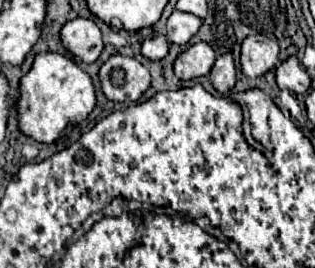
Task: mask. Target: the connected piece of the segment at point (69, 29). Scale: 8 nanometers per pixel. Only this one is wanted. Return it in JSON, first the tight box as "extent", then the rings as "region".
{"extent":[60,19,102,63],"region":[[[72,19],[60,29],[60,41],[64,49],[80,63],[94,63],[102,49],[102,33],[92,19]]]}

